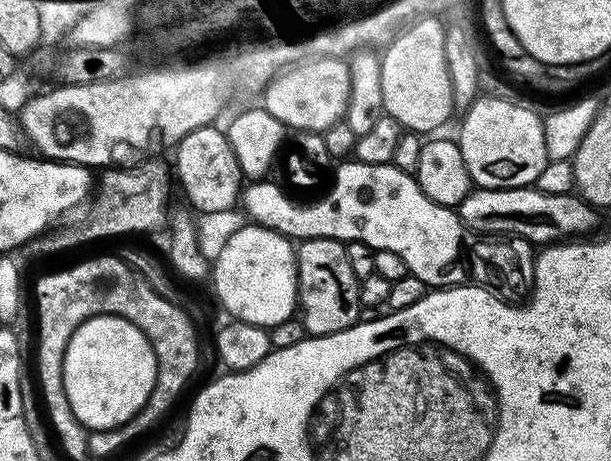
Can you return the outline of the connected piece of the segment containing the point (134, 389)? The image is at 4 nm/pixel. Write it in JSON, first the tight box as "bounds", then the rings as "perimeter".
{"bounds":[63,314,157,432],"perimeter":[[[112,314],[81,323],[77,332],[73,332],[63,357],[63,383],[69,408],[73,408],[73,416],[77,416],[79,423],[91,432],[114,430],[131,421],[150,400],[156,376],[157,360],[149,340],[145,340],[145,336],[129,320],[115,318]]]}

